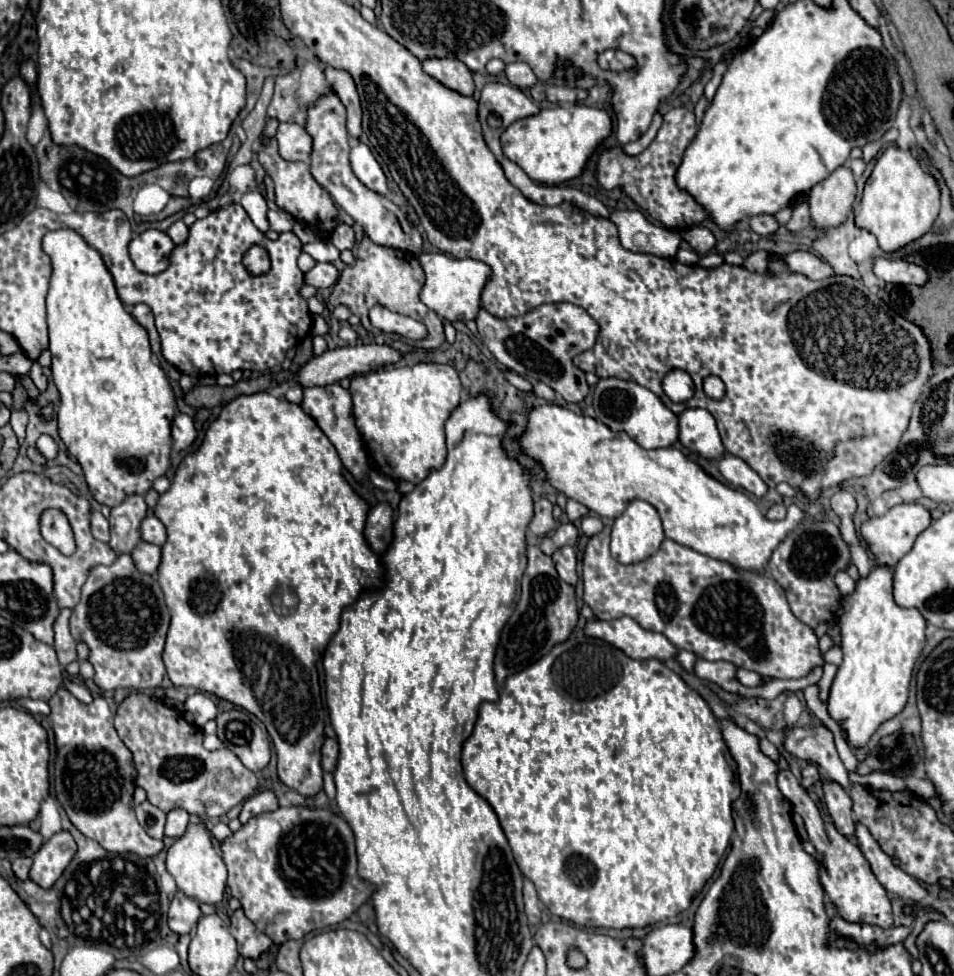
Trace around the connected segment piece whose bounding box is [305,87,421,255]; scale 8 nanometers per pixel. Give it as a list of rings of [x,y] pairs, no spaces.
[[[331,87],[327,93],[315,99],[313,105],[307,107],[307,121],[305,129],[313,139],[313,153],[311,153],[311,175],[315,181],[329,191],[333,201],[345,209],[355,223],[363,227],[363,231],[383,247],[393,247],[401,251],[411,251],[415,255],[421,253],[421,235],[415,227],[411,227],[411,221],[407,215],[387,197],[367,189],[353,173],[349,165],[349,135],[345,127],[345,107],[337,95],[337,91]]]

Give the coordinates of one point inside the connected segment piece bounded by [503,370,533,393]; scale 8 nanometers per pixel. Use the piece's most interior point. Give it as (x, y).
(521, 383)

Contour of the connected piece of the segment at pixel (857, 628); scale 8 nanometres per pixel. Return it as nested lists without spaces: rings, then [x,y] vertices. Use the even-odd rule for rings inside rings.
[[[879,565],[869,577],[859,579],[855,593],[845,597],[839,611],[843,637],[843,663],[833,679],[827,711],[847,731],[847,745],[861,749],[883,721],[889,721],[907,703],[915,661],[925,647],[925,619],[915,609],[903,609],[893,601],[891,571]]]

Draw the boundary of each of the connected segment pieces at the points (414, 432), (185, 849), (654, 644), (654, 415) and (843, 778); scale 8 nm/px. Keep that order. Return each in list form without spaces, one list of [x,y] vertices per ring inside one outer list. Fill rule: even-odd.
[[[417,363],[411,366],[390,366],[383,370],[372,370],[353,377],[349,393],[353,399],[355,427],[361,433],[369,457],[383,475],[395,481],[411,481],[417,485],[429,475],[431,469],[439,469],[445,463],[447,451],[443,425],[451,411],[461,403],[461,381],[451,365]]]
[[[201,821],[195,825],[189,825],[185,835],[179,837],[167,849],[167,871],[173,875],[177,889],[195,901],[213,905],[223,899],[225,883],[227,883],[227,869],[221,855],[211,845],[211,835]]]
[[[621,617],[615,621],[589,621],[583,627],[583,633],[589,637],[603,639],[617,649],[625,651],[631,659],[673,659],[677,649],[667,641],[665,635],[643,629],[631,617]]]
[[[599,379],[593,391],[593,409],[597,421],[607,425],[611,431],[625,431],[643,449],[671,447],[679,437],[677,415],[671,409],[667,409],[655,393],[647,391],[635,381]]]
[[[825,727],[787,729],[785,739],[783,739],[783,749],[799,759],[811,759],[817,765],[825,767],[829,777],[835,783],[839,783],[845,791],[849,791],[849,787],[851,787],[849,773],[837,755],[833,735],[829,729],[825,729]]]

